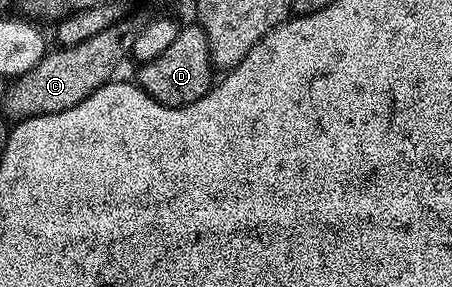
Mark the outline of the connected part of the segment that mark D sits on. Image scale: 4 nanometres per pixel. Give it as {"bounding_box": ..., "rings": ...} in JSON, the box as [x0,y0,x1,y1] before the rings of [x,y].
{"bounding_box":[134,22,214,108],"rings":[[[192,22],[189,28],[181,27],[178,38],[170,42],[163,54],[158,54],[158,58],[150,58],[150,62],[140,64],[137,69],[134,80],[140,89],[150,94],[150,98],[171,108],[185,108],[190,102],[198,102],[198,98],[205,96],[214,83],[208,39],[203,28],[196,22]]]}

